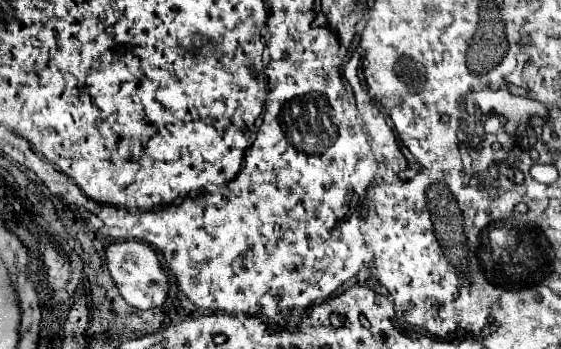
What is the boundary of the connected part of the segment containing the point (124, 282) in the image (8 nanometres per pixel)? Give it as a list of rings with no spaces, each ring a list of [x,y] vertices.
[[[122,240],[114,242],[106,248],[106,264],[110,270],[110,276],[120,290],[122,298],[138,308],[138,310],[150,310],[150,308],[160,308],[168,296],[168,278],[158,262],[156,252],[140,240]]]

